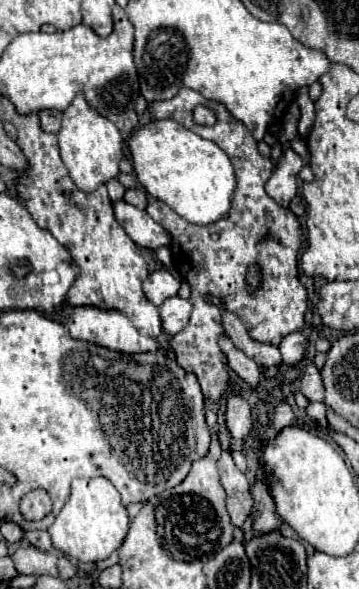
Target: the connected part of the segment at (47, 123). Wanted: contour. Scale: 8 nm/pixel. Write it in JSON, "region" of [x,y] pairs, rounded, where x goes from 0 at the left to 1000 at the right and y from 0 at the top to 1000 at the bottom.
{"region":[[[123,185],[106,192],[111,199],[111,212],[128,226],[162,226],[167,222],[167,209],[173,209],[173,192],[167,188],[139,188],[139,185]]]}

